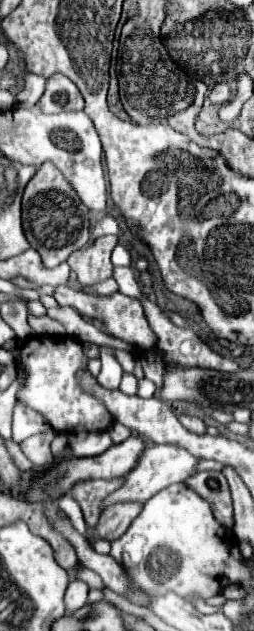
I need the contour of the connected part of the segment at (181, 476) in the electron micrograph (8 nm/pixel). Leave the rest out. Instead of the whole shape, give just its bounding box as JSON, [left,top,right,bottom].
[102,445,198,509]

